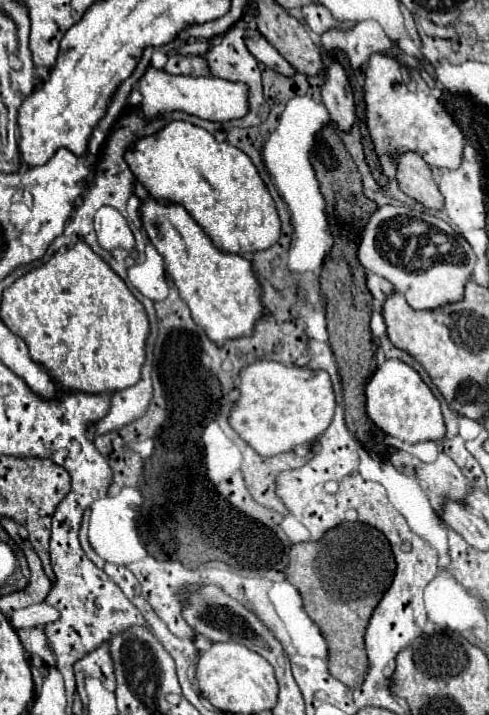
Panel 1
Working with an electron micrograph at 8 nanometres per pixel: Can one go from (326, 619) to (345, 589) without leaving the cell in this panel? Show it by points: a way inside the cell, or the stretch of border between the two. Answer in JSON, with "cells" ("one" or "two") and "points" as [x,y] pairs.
{"cells":"one","points":[[339,605]]}

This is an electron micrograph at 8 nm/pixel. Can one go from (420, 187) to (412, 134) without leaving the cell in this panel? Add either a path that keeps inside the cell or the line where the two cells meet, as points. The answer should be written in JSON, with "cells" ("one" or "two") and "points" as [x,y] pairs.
{"cells":"two","points":[[395,180],[395,164],[392,163],[392,157],[395,154],[399,154],[400,151],[410,150],[418,153],[434,170]]}

